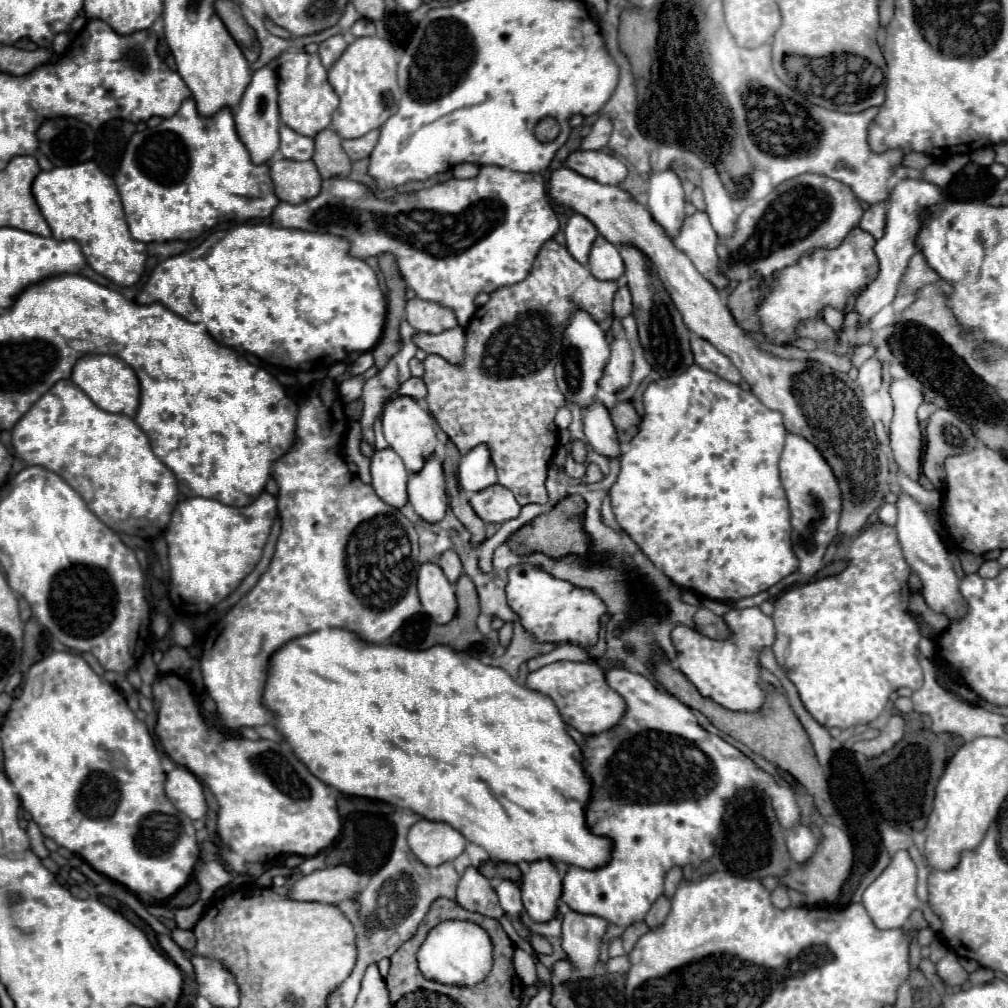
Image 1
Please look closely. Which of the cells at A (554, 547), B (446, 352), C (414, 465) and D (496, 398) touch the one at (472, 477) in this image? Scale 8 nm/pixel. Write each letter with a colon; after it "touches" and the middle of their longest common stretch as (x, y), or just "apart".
A: apart
B: apart
C: apart
D: touches (490, 457)

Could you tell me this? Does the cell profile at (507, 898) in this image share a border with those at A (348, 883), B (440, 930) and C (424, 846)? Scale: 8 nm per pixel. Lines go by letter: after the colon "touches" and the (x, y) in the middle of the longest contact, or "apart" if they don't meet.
A: apart
B: apart
C: apart

